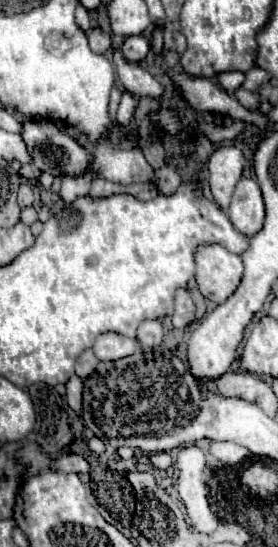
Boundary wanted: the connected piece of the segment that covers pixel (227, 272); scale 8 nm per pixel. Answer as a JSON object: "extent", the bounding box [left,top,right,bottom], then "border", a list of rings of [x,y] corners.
{"extent":[196,246,244,302],"border":[[[202,246],[196,252],[196,282],[206,300],[226,302],[244,274],[242,258],[222,246]]]}

